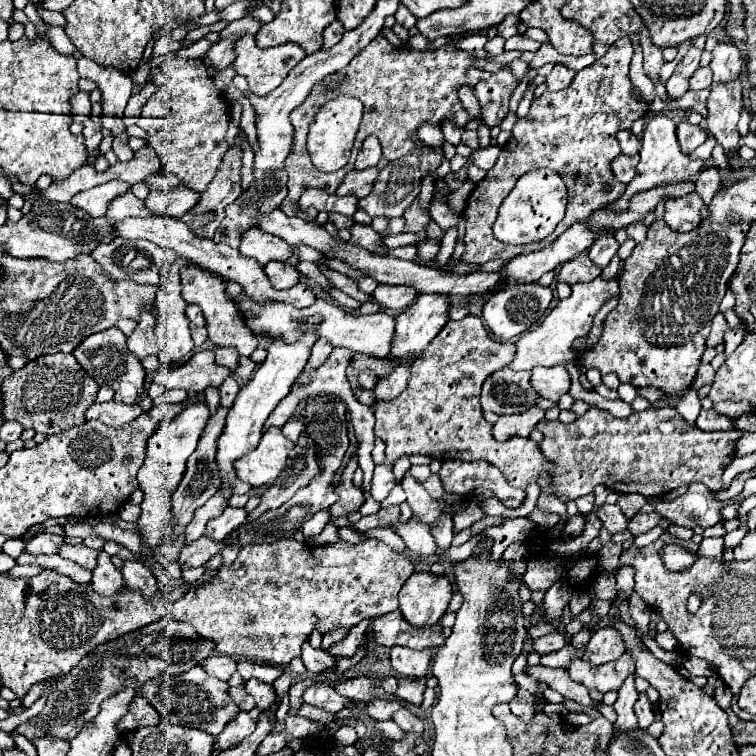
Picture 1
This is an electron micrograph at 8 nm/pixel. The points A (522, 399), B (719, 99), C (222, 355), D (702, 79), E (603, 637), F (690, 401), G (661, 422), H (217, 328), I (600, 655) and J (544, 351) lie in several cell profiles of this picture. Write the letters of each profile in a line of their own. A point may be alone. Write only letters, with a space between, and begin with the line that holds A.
A
B
C
D
E I
F
G
H
J

